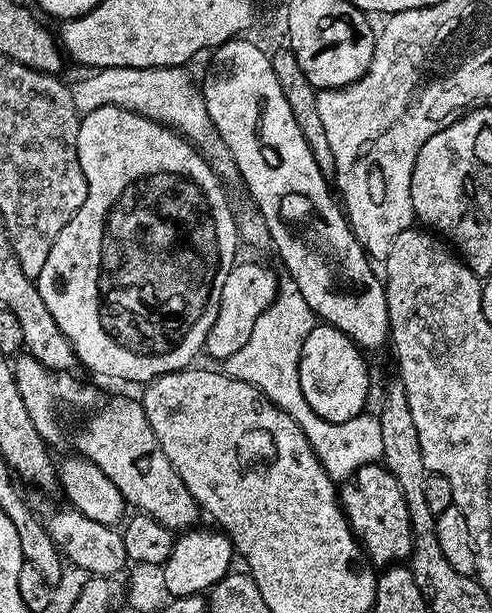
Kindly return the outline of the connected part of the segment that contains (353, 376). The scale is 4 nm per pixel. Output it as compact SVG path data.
M325 323L315 324L313 331L304 339L302 354L298 360L298 374L300 375L300 391L320 419L331 421L332 423L344 423L351 421L353 417L358 417L367 408L366 396L370 393L370 373L366 370L366 361L363 350L358 348L358 344L350 338L347 333L340 331L334 325Z

